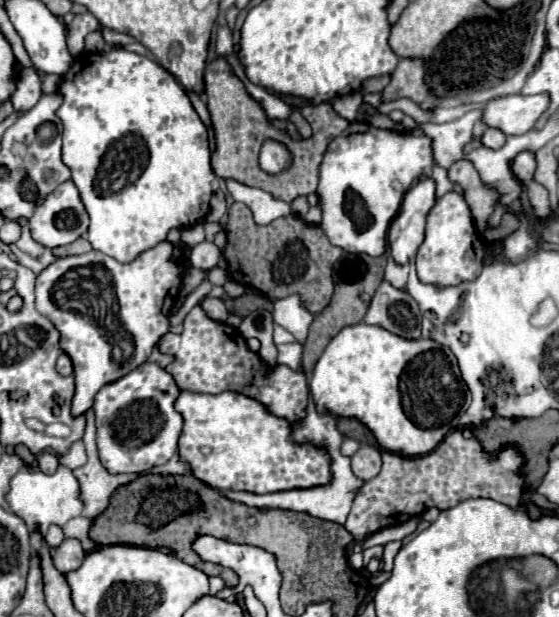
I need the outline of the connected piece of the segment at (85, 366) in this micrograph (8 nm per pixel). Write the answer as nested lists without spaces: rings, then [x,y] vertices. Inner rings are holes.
[[[161,242],[155,248],[165,248],[165,270],[155,258],[151,262],[149,254],[139,254],[133,262],[121,264],[99,250],[89,250],[79,256],[59,258],[37,276],[37,310],[53,320],[61,332],[59,344],[73,360],[73,416],[83,416],[93,408],[95,394],[103,384],[111,384],[147,362],[157,340],[169,330],[167,316],[179,294],[183,266],[171,260],[173,246],[169,242]],[[173,264],[177,268],[175,286]]]

